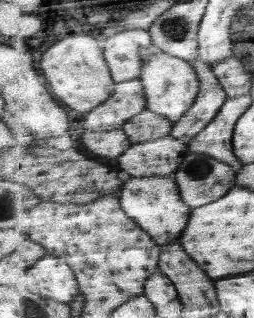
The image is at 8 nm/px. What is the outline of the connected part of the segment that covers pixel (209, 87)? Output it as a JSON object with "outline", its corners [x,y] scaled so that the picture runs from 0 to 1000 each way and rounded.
{"outline":[[[780,182],[752,192],[768,208],[795,274],[772,327],[681,396],[673,425],[732,443],[740,456],[866,358],[902,302],[835,208]]]}

